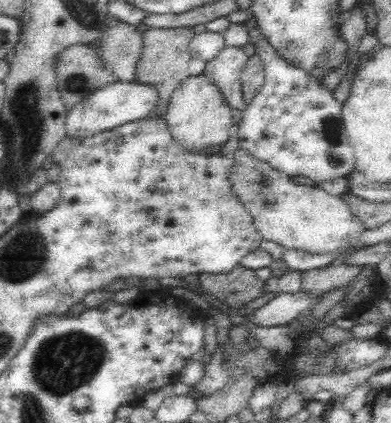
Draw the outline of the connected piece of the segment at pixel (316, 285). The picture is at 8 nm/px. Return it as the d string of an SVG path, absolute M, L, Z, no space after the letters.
M345 264L302 272L301 290L308 294L324 294L336 287L346 286L363 271L362 266Z

